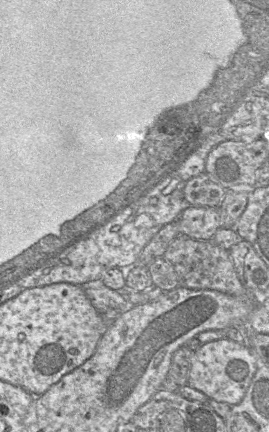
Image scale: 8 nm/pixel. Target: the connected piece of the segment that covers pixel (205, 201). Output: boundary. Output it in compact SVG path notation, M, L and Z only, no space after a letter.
M205 172L188 180L184 188L184 196L190 206L218 208L225 194L226 189Z

